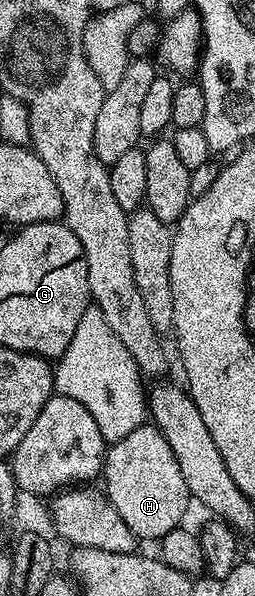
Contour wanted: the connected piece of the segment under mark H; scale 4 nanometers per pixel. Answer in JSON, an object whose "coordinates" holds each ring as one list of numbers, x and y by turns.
{"coordinates":[[152,423,135,427,131,435,123,435,123,439,108,446,103,466,104,481,103,489,110,503,119,515,123,515,123,523,131,527,138,539,145,540,146,537,156,542,166,537,184,522,181,520,191,506,189,488,187,483,183,483,183,471,179,471,179,463,175,463,167,439,163,439]]}

